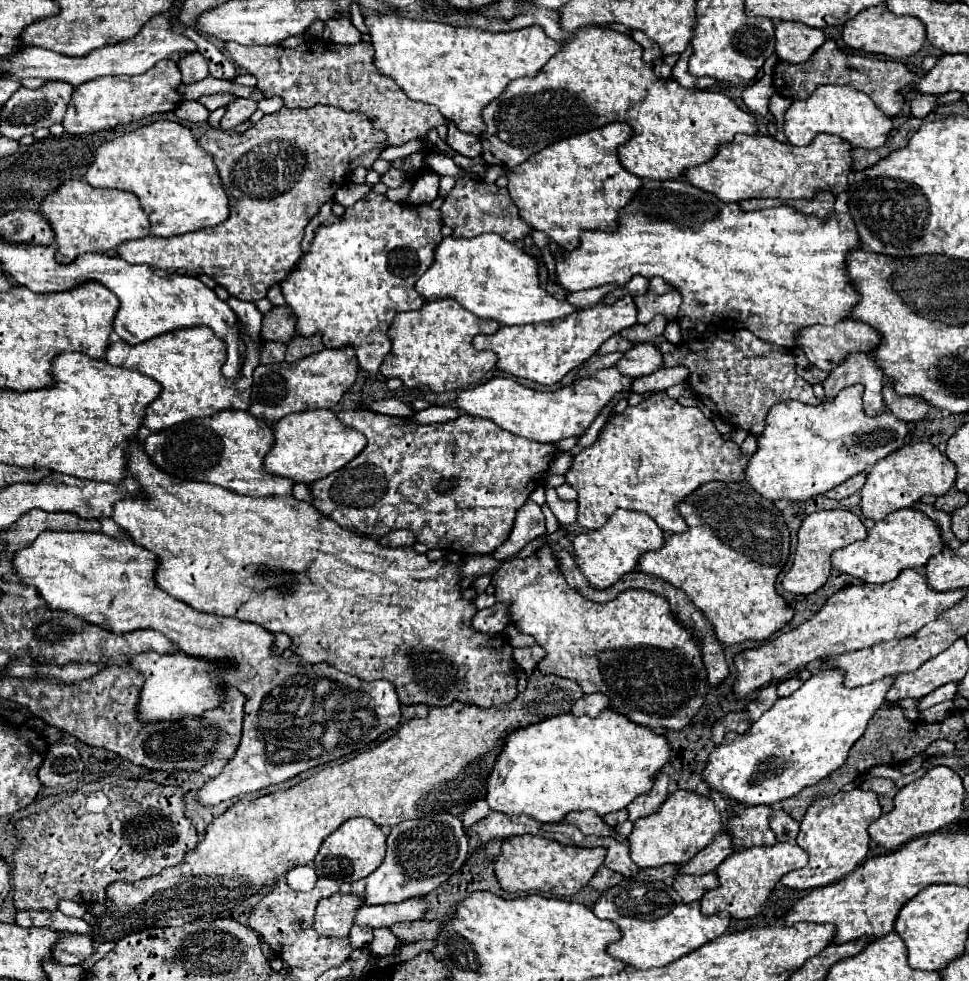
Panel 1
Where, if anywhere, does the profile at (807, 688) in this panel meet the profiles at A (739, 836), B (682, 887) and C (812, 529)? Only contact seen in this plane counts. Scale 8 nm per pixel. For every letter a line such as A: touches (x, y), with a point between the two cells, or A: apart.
A: touches (755, 805)
B: apart
C: apart

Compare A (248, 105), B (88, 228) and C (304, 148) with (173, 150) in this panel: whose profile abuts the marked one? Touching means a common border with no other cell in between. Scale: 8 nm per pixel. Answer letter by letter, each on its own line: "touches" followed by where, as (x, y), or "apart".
A: apart
B: touches (128, 192)
C: touches (224, 192)

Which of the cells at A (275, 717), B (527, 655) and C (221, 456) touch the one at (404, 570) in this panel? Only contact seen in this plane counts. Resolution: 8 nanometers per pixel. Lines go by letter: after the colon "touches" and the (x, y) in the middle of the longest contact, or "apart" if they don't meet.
A: touches (186, 602)
B: touches (513, 658)
C: touches (207, 482)

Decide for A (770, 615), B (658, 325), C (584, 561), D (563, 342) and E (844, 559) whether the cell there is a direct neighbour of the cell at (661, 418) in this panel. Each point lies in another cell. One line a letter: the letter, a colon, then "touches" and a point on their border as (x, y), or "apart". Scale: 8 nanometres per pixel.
A: touches (691, 494)
B: apart
C: touches (628, 510)
D: apart
E: apart

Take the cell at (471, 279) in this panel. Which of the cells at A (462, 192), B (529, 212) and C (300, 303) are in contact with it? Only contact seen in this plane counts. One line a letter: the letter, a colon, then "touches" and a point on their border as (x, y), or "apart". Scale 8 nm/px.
A: touches (488, 232)
B: apart
C: touches (424, 273)

